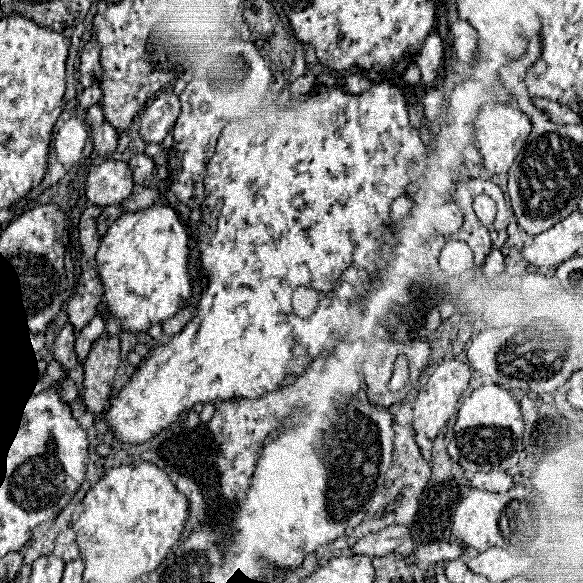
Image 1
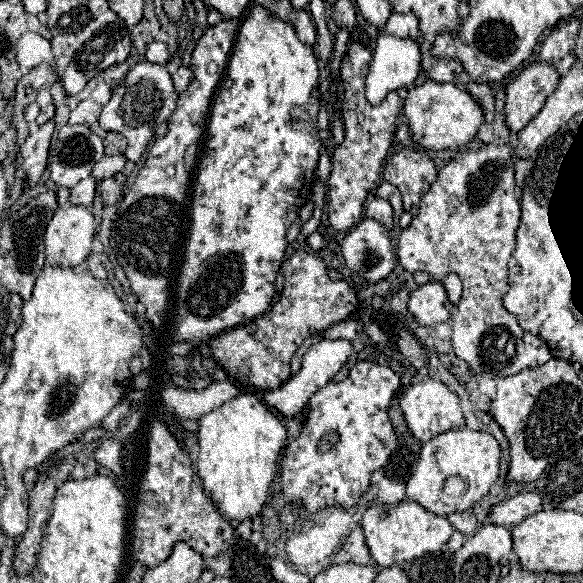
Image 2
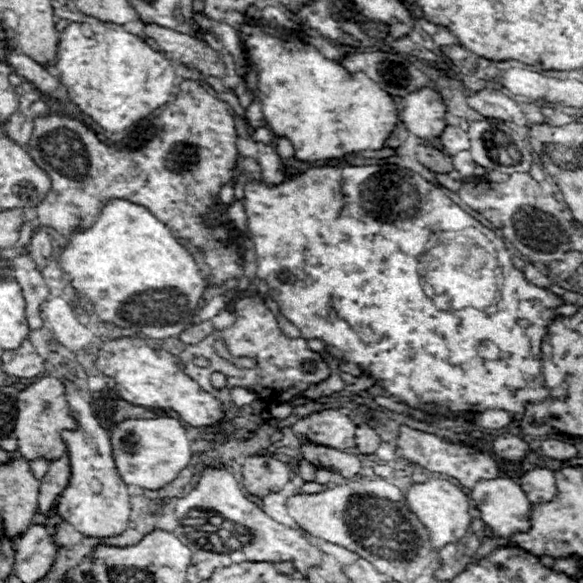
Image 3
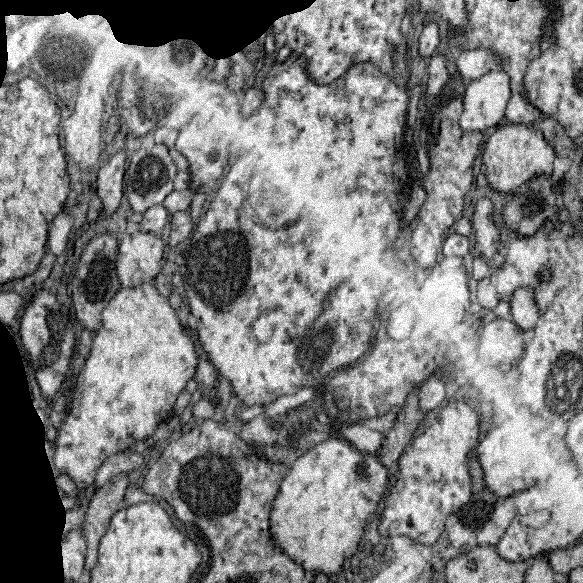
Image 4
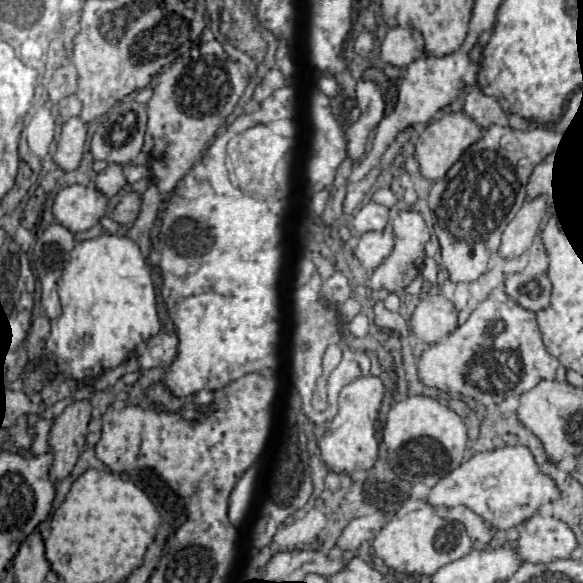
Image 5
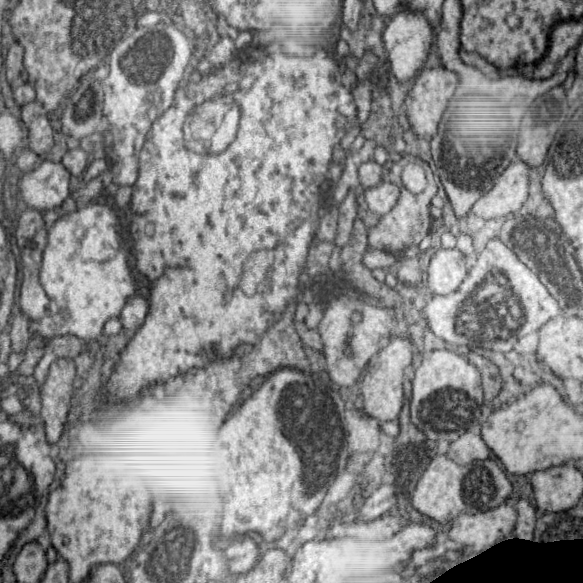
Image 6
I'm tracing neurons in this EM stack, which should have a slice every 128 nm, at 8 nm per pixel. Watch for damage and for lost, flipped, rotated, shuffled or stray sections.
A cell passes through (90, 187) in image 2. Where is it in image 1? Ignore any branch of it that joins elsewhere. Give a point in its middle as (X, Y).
(143, 167)

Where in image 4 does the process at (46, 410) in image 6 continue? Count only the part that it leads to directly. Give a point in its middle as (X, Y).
(98, 519)

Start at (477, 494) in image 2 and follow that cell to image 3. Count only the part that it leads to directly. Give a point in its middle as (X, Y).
(95, 516)

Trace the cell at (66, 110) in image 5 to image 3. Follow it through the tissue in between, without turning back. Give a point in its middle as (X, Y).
(531, 112)

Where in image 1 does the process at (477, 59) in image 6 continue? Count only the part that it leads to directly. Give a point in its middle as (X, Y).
(556, 113)

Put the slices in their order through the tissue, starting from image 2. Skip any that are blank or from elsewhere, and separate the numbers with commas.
2, 4, 3, 5, 6, 1

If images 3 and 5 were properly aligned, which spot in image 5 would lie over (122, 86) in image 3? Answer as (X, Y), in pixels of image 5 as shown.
(111, 516)

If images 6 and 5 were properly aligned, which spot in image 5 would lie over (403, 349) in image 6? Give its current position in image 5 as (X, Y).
(373, 391)

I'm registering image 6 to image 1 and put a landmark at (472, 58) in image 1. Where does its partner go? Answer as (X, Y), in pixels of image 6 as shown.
(385, 11)

